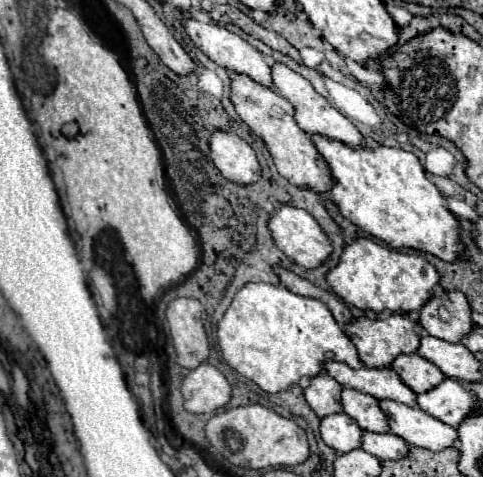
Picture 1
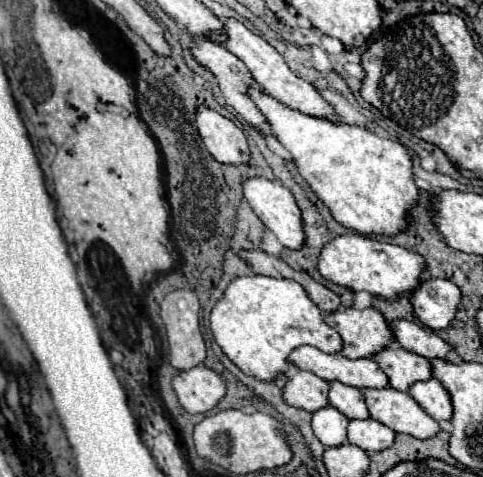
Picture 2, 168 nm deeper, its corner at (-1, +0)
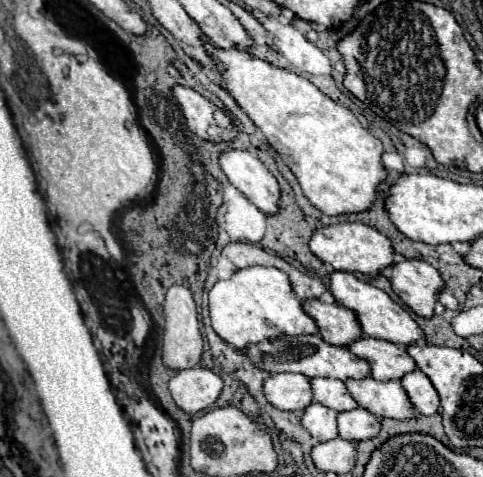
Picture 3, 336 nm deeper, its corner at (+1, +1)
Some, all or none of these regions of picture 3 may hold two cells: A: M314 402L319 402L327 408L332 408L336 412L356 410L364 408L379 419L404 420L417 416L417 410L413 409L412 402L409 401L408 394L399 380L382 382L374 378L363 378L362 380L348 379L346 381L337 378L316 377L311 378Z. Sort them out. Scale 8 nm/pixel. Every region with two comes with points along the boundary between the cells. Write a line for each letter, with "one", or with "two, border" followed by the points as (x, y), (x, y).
A: two, border (345, 381), (344, 384), (348, 393), (359, 406)

